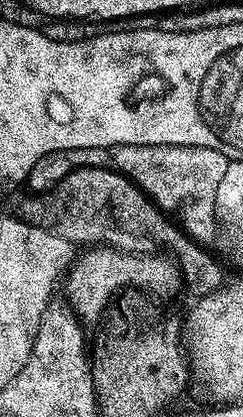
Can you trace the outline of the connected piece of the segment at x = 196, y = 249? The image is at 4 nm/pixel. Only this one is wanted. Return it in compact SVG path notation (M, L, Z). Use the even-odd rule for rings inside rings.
M83 166L70 171L47 192L28 195L20 205L18 216L27 225L42 227L55 237L68 238L73 242L103 243L133 255L152 255L157 251L166 251L167 256L178 266L183 284L187 288L189 285L196 295L216 293L226 281L219 263L204 250L207 248L193 241L129 177L116 172L112 167Z

